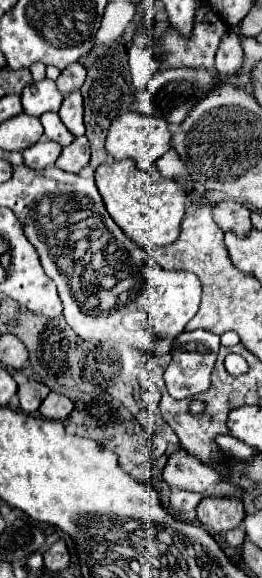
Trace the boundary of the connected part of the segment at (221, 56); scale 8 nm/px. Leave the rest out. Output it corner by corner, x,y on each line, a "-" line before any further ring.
229,30
223,36
219,50
215,54
215,68
223,76
233,76
239,72
241,66
243,66
243,50
241,50
237,36

